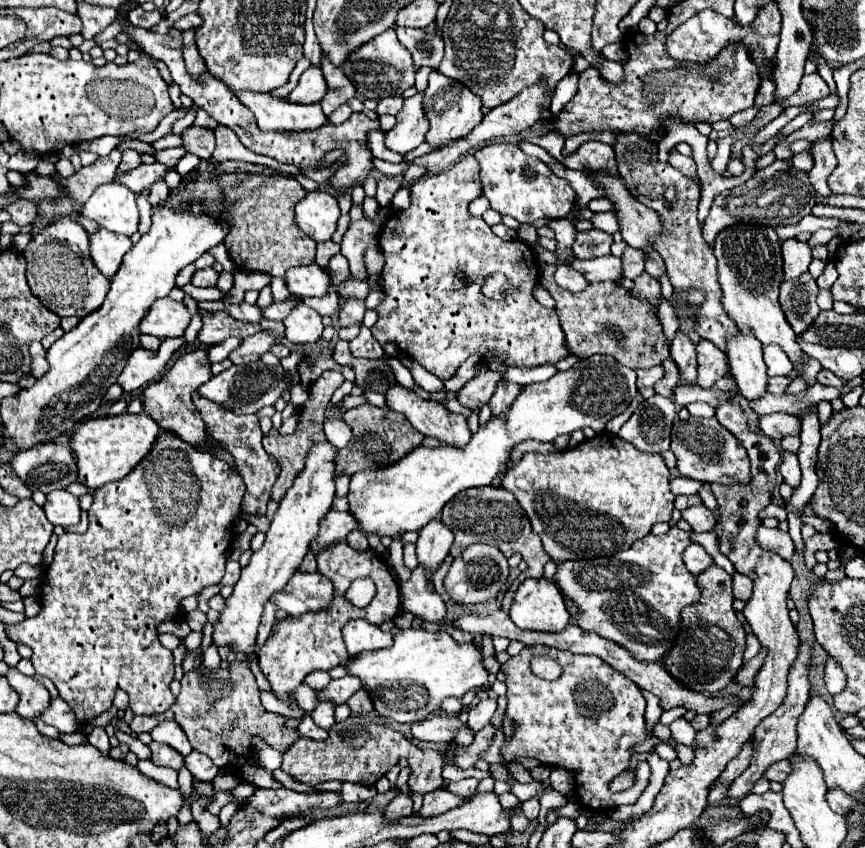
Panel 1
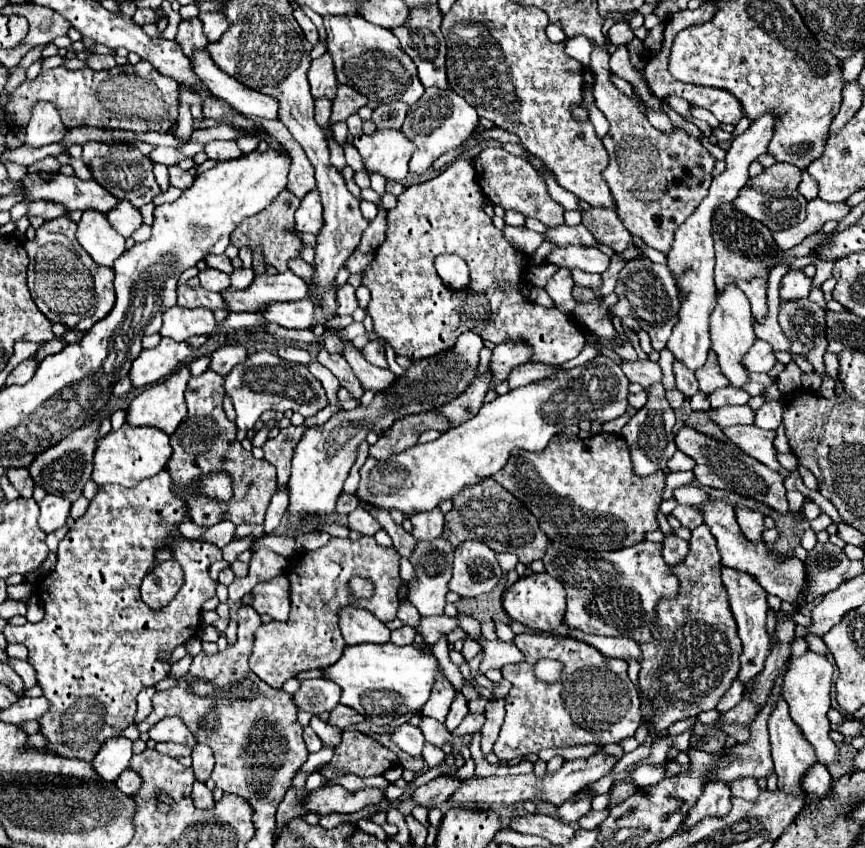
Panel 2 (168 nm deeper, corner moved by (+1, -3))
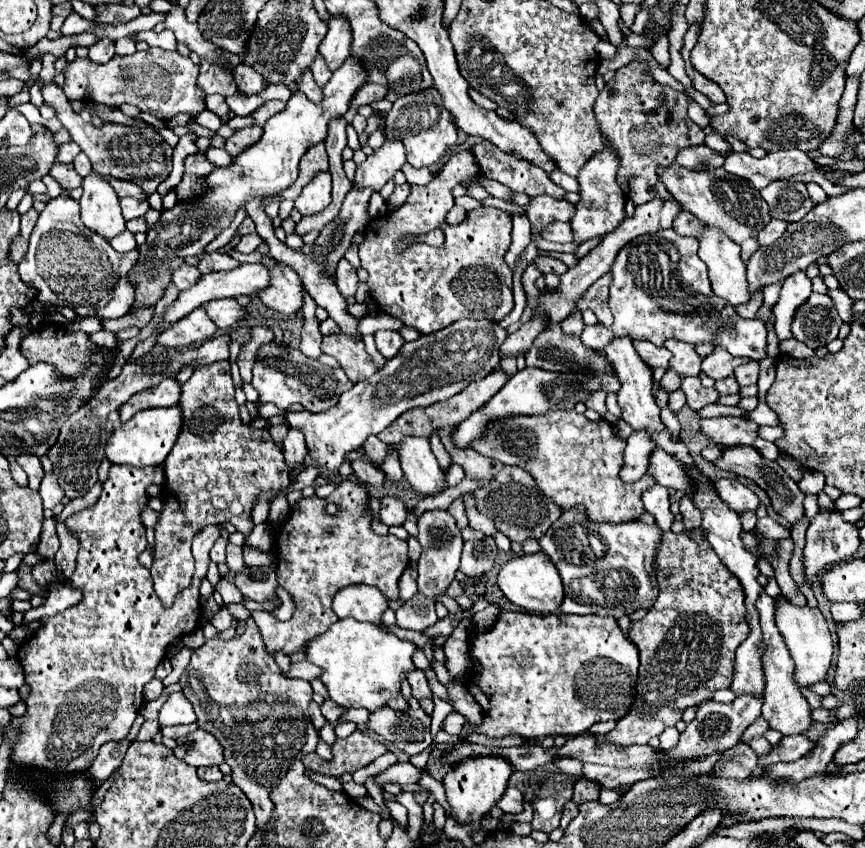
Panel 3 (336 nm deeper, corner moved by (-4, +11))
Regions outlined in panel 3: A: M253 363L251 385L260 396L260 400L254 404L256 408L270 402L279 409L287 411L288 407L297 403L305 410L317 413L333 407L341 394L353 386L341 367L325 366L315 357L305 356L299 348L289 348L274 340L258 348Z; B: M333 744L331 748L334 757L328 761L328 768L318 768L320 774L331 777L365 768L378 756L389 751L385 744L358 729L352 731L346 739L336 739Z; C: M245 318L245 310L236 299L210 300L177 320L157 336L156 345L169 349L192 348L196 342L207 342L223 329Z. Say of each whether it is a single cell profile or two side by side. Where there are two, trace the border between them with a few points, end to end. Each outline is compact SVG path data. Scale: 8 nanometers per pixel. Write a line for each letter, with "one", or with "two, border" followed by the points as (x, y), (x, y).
A: one
B: one
C: two, border (202, 307), (209, 319), (220, 330)

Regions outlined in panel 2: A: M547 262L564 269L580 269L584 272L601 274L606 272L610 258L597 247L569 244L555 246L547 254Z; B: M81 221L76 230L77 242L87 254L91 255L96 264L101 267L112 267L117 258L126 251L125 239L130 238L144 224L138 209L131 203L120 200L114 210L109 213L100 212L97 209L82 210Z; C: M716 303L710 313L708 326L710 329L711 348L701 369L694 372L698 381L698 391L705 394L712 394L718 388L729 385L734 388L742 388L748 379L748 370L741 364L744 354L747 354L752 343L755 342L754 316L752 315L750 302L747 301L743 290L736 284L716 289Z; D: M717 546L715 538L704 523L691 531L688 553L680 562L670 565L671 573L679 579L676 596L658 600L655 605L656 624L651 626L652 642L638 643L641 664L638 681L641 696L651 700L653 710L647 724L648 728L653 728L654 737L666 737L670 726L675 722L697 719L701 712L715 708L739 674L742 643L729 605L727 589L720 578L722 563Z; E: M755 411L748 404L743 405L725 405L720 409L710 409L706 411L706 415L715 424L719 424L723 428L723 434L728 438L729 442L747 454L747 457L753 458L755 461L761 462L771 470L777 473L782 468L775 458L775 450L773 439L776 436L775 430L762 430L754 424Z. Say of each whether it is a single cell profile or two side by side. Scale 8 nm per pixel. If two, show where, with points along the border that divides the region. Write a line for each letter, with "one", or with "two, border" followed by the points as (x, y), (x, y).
A: one
B: two, border (107, 213), (107, 221), (125, 238)
C: two, border (710, 350), (717, 356), (721, 371), (731, 384)
D: one
E: two, border (753, 424), (733, 424), (723, 428)

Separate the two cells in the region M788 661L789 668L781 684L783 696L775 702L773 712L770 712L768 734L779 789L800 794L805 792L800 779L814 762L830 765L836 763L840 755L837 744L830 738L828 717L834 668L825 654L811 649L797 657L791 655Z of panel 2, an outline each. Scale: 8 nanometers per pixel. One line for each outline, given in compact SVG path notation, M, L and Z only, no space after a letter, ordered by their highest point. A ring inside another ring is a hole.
M808 649L802 655L789 657L789 668L783 676L781 684L782 698L789 705L791 719L815 749L817 761L824 765L836 763L840 751L837 744L830 738L830 720L828 711L831 707L830 693L833 678L833 664L827 656Z
M779 698L773 706L768 719L768 734L770 737L770 752L774 762L774 772L777 774L778 787L787 793L804 793L804 788L800 779L814 762L817 762L815 749L811 742L804 736L799 726L793 722L789 712L789 705L784 698Z

